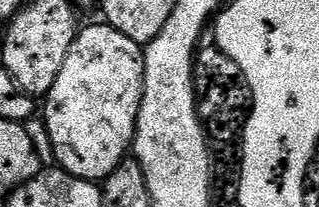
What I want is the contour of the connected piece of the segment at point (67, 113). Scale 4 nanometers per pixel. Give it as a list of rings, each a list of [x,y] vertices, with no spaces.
[[[99,24],[99,26],[90,26],[79,29],[76,40],[72,44],[72,48],[68,52],[68,60],[64,60],[64,68],[60,68],[60,76],[56,76],[56,84],[52,84],[52,88],[44,95],[46,102],[46,114],[44,113],[44,121],[48,128],[48,136],[52,136],[52,148],[54,149],[54,162],[61,169],[67,170],[72,176],[83,178],[89,182],[101,183],[103,178],[110,175],[119,164],[127,161],[128,155],[131,153],[134,145],[134,130],[138,127],[138,113],[140,112],[140,104],[144,96],[144,68],[146,67],[146,55],[143,47],[137,46],[132,40],[128,40],[128,36],[124,36],[124,32],[116,32],[116,28]]]

